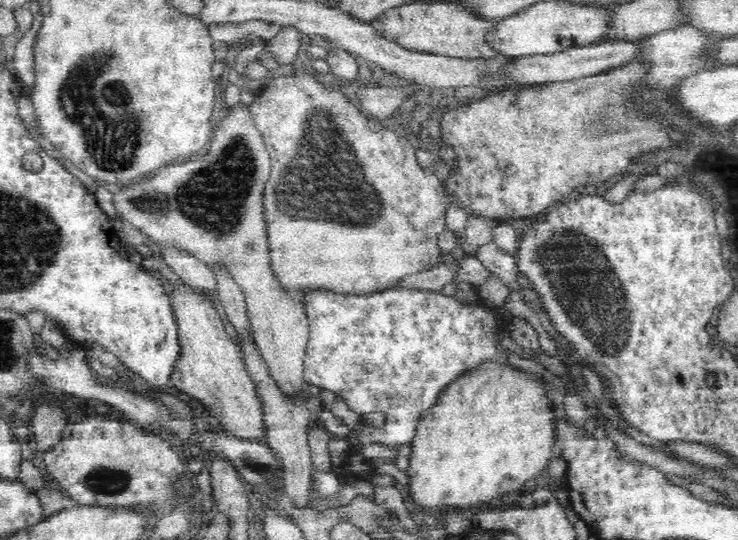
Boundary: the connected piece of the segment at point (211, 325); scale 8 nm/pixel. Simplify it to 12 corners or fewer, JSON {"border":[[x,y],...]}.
{"border":[[167,294],[178,328],[170,382],[227,436],[266,437],[241,347],[214,302]]}

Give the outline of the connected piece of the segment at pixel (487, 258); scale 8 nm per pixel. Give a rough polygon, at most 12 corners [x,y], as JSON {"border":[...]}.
{"border":[[493,241],[472,254],[488,272],[513,288],[516,280],[514,254],[501,251]]}

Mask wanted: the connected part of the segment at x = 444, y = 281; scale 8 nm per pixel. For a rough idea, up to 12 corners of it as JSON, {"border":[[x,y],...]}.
{"border":[[458,260],[404,276],[396,289],[440,291],[458,270]]}

